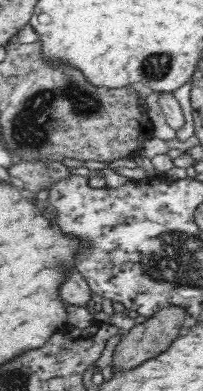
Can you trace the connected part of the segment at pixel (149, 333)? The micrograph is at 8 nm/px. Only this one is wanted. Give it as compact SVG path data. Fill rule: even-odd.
M168 305L121 337L113 352L113 373L134 369L148 357L156 357L180 335L186 311Z

